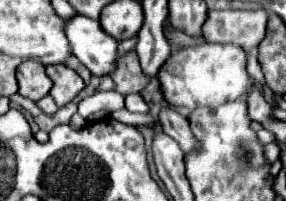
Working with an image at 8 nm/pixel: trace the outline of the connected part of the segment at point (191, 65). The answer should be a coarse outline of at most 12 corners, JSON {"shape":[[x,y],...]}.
{"shape":[[231,42],[181,48],[161,66],[171,106],[215,108],[253,88]]}

